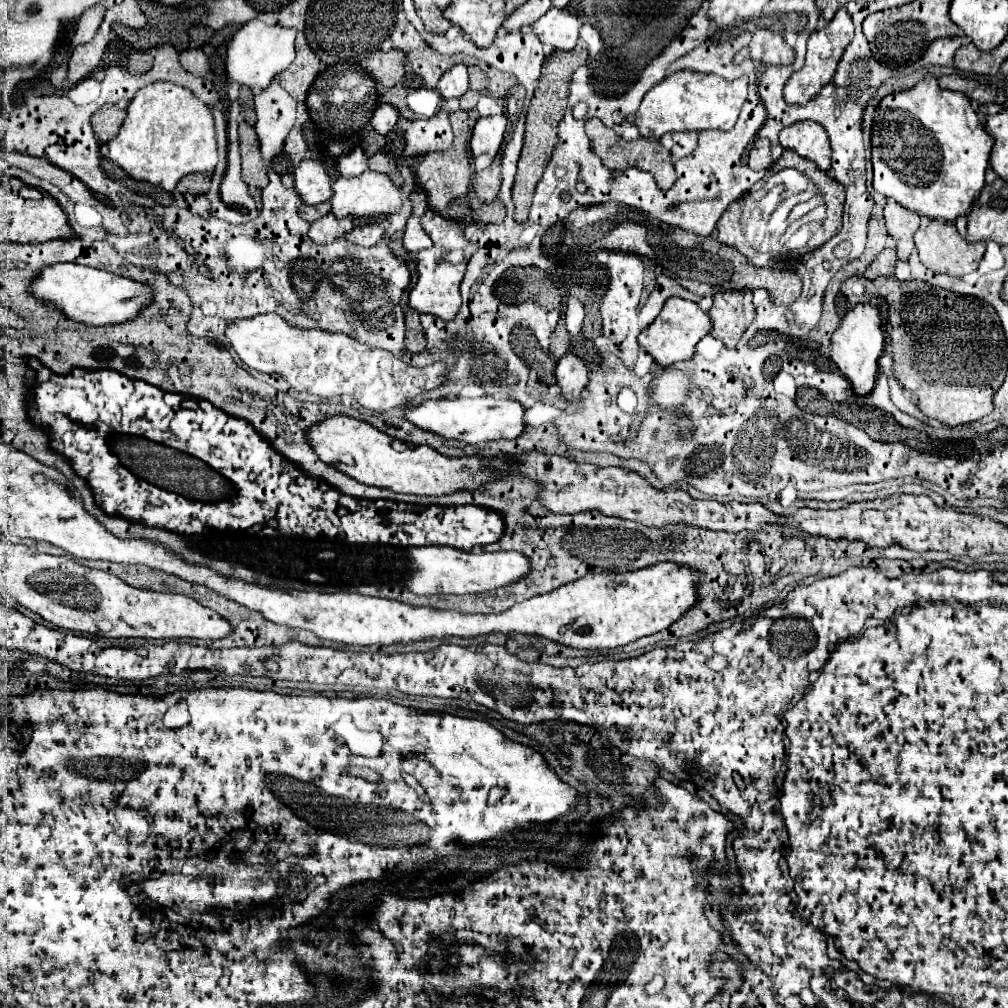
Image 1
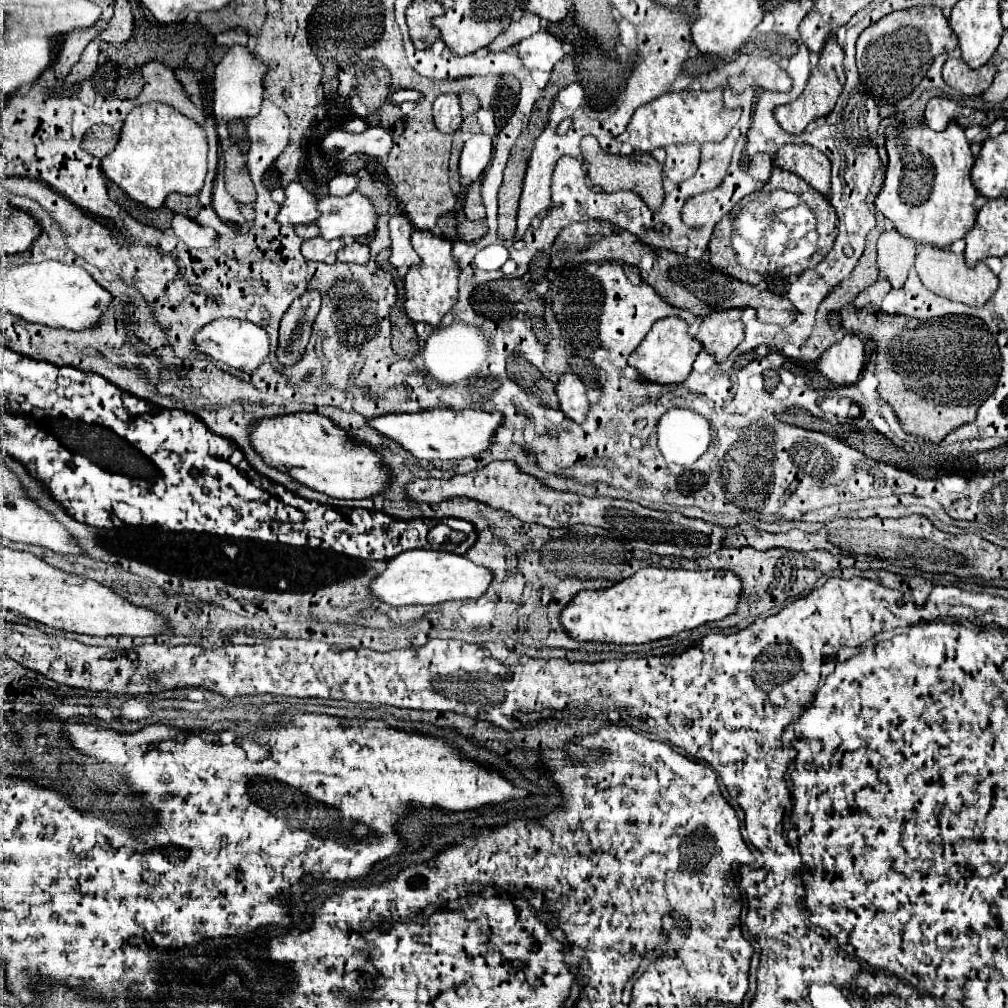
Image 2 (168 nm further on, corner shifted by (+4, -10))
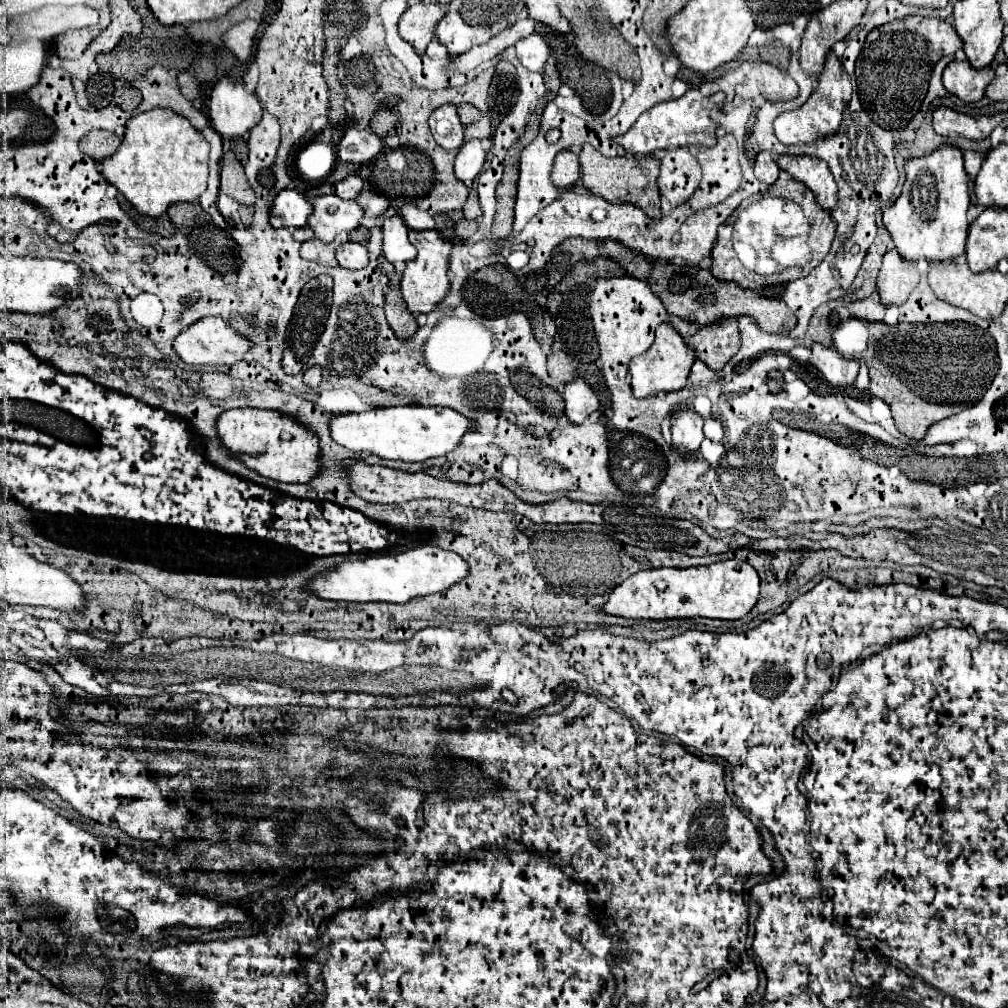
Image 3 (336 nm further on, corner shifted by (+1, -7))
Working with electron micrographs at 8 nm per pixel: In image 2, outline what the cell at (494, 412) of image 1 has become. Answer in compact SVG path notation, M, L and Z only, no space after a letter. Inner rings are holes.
M422 410L412 414L384 414L370 424L386 434L388 438L402 444L408 452L422 460L458 460L466 456L476 456L492 446L492 438L502 424L500 412L484 412L484 410Z

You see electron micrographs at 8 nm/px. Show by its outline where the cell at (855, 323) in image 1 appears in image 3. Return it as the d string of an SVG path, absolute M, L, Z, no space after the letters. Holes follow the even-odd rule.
M815 343L811 347L809 363L821 371L821 375L829 385L835 385L835 387L853 385L853 381L859 375L857 361L845 359L833 347L823 347L821 343Z

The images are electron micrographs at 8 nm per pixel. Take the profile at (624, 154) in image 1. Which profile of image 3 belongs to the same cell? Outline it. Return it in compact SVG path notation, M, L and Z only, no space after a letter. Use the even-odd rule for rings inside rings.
M589 143L583 145L579 153L579 165L581 165L581 181L583 185L593 193L603 197L609 203L633 203L635 207L643 209L643 213L651 219L661 217L661 201L659 201L659 187L657 187L657 175L659 175L659 161L653 157L603 157L595 147Z

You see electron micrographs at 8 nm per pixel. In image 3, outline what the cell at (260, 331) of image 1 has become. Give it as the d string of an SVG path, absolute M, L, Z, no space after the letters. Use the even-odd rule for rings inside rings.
M203 317L197 323L193 323L191 327L187 327L185 331L181 331L181 335L175 337L173 341L173 349L175 353L181 357L183 363L187 365L233 365L237 361L241 361L241 357L249 351L251 341L237 335L229 323L225 323L221 317Z

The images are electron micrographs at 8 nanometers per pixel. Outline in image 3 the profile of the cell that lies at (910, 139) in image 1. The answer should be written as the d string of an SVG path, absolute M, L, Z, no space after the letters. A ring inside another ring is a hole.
M943 145L927 157L907 161L905 175L907 179L903 183L901 197L883 213L883 225L889 231L899 255L909 263L917 263L919 259L927 259L929 263L953 261L963 255L969 231L967 209L971 205L971 197L961 151L957 147Z

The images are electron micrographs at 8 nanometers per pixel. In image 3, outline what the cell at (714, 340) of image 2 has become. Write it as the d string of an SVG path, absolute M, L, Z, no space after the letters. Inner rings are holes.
M729 317L721 319L715 325L701 327L693 337L687 339L687 345L697 353L697 359L701 359L709 369L723 369L741 345L737 319Z

